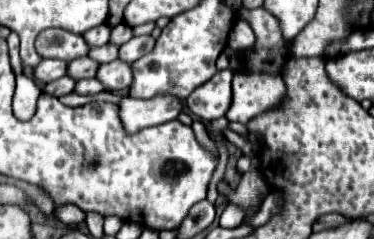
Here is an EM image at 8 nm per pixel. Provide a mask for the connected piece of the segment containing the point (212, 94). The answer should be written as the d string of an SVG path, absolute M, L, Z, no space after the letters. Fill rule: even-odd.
M222 70L214 74L210 82L204 82L202 86L198 86L186 98L188 110L202 122L210 122L224 116L232 98L232 88L230 88L232 76L234 76L232 70Z

